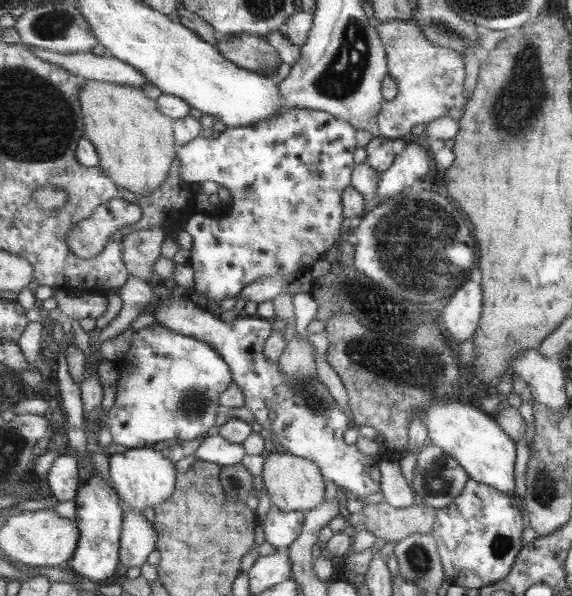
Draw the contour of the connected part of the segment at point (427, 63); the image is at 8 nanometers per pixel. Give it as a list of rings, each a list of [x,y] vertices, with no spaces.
[[[415,17],[410,21],[401,21],[401,20],[393,20],[389,23],[380,22],[378,27],[380,36],[382,37],[385,47],[388,51],[388,60],[389,60],[389,74],[397,81],[399,87],[398,96],[393,101],[385,101],[380,113],[380,133],[381,135],[391,138],[391,139],[401,139],[401,137],[405,137],[407,133],[415,127],[415,125],[421,125],[421,123],[431,123],[440,117],[447,116],[449,113],[449,109],[453,109],[456,107],[461,107],[461,105],[466,105],[469,101],[469,97],[465,96],[465,59],[464,54],[460,51],[455,51],[454,49],[449,49],[448,47],[441,47],[440,45],[435,45],[432,41],[429,41],[426,35],[423,35],[422,29],[419,25],[414,23]]]

